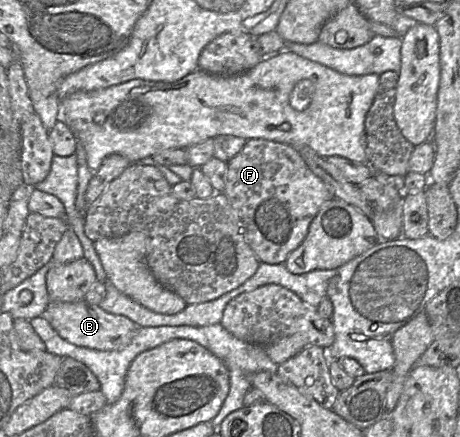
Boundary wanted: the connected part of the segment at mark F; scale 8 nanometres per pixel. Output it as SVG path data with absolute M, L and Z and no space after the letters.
M249 139L229 162L224 194L237 212L240 231L260 263L281 264L306 238L321 206L333 197L327 185L288 144Z

